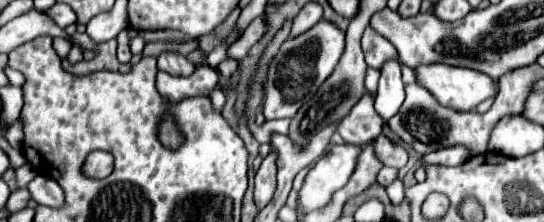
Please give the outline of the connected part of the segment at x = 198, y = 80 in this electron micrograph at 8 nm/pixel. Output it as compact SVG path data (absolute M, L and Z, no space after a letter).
M199 65L197 71L189 77L175 77L165 71L157 73L155 87L167 105L175 105L183 97L209 97L217 87L219 73L209 65Z

